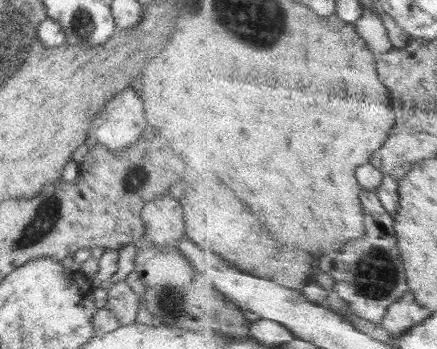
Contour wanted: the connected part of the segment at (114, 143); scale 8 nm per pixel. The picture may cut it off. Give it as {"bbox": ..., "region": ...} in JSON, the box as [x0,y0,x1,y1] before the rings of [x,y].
{"bbox":[91,87,146,152],"region":[[[126,87],[102,106],[92,121],[91,141],[116,152],[135,145],[146,129],[142,99]]]}

